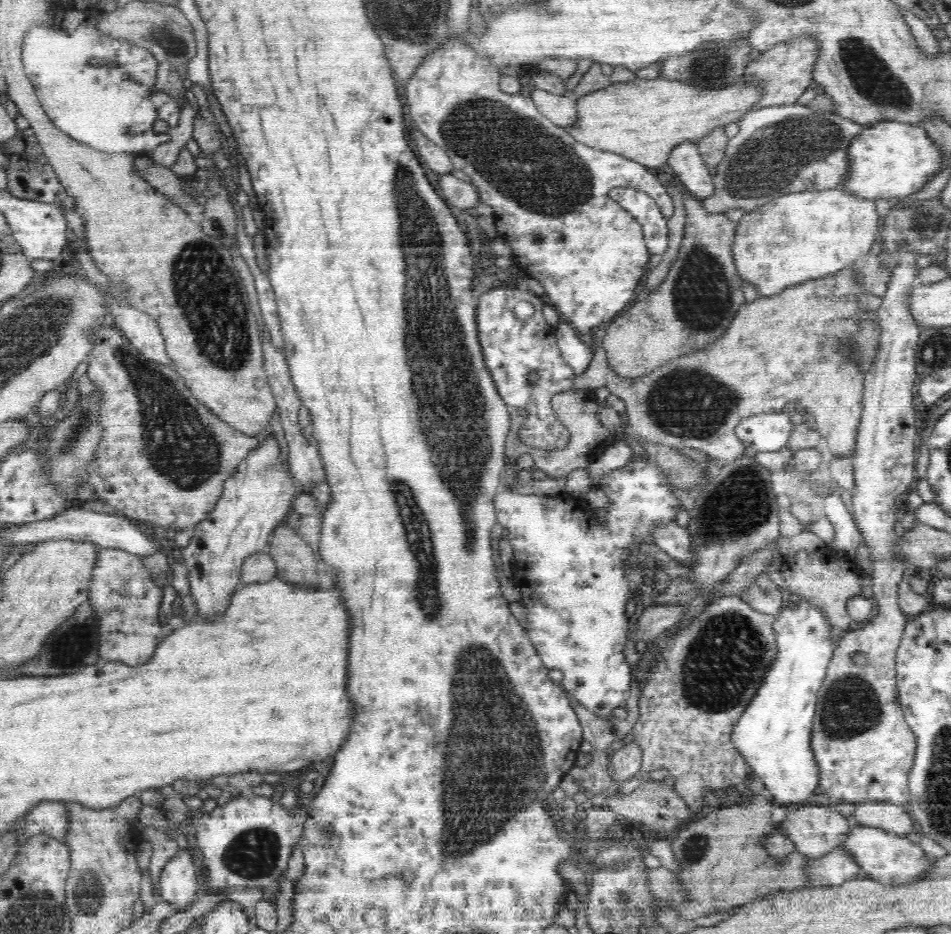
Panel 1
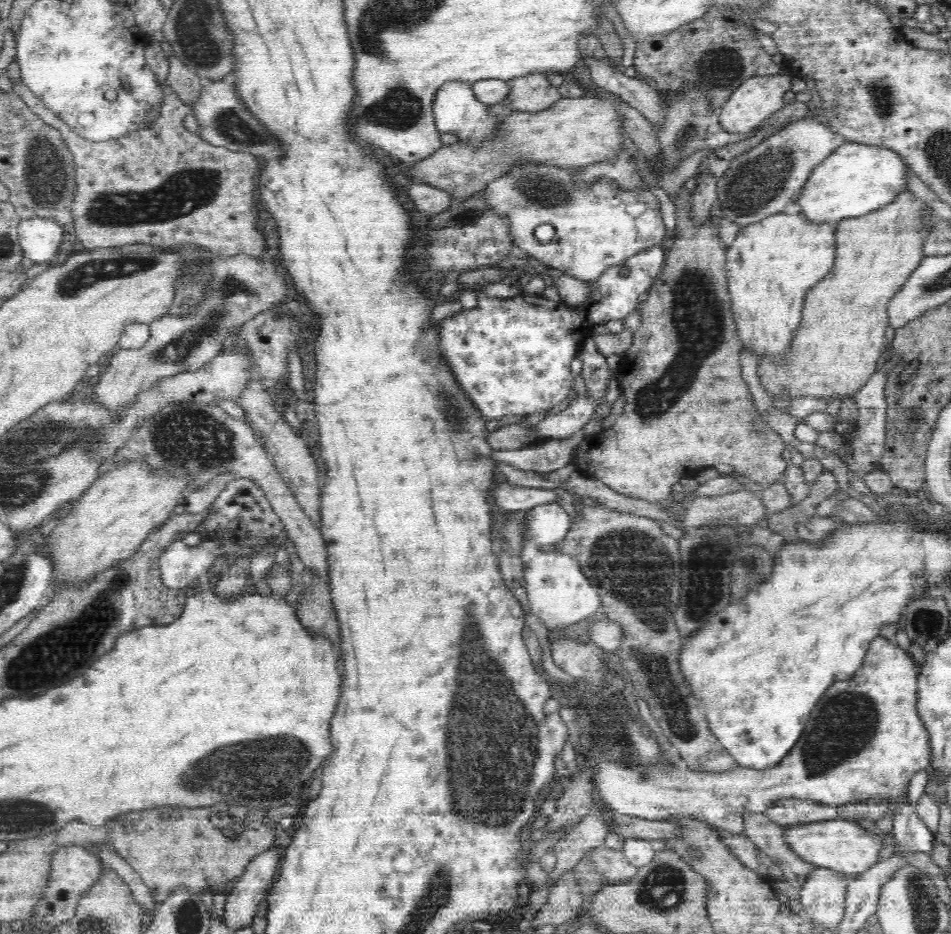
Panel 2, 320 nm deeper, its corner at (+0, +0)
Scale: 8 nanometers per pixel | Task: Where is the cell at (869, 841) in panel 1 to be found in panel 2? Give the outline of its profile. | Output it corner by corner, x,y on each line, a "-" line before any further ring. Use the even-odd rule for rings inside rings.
846,819
828,820
825,823
812,823
805,826
783,828
788,845
801,857
815,866
829,868
849,874
862,874
867,868
878,862
880,850
884,846
882,838
871,830
862,829
854,821

